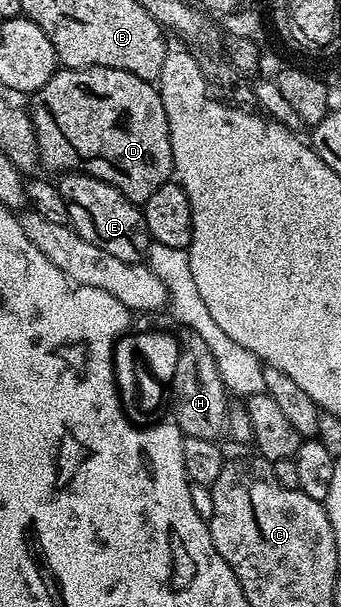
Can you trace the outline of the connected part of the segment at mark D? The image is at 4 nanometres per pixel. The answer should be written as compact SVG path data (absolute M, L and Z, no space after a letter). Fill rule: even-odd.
M62 67L49 79L47 86L39 89L32 97L32 100L31 119L33 121L33 133L37 136L37 155L40 163L42 165L46 164L51 171L57 172L56 174L86 172L89 176L94 176L111 186L115 186L115 190L119 190L132 204L138 206L144 205L145 200L151 198L151 194L155 194L155 190L159 190L159 186L170 183L174 170L173 151L171 150L171 138L169 137L169 123L167 122L167 114L163 110L160 91L150 81L139 78L127 70Z

